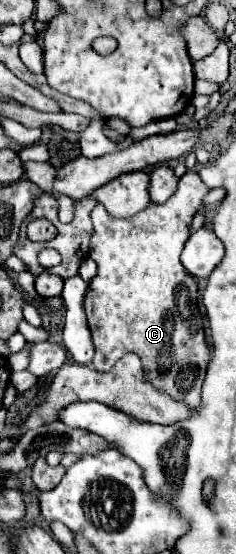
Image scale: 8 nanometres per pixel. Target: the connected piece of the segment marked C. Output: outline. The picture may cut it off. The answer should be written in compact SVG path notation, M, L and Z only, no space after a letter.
M186 172L180 178L178 190L174 196L162 204L150 204L150 208L130 216L130 218L116 218L98 204L92 212L94 232L90 241L89 256L98 264L98 272L92 278L88 292L86 292L86 316L88 326L92 332L92 340L96 346L94 354L94 368L98 372L110 370L118 358L126 352L134 352L140 356L144 366L146 382L150 382L156 390L166 392L178 402L188 404L194 410L200 402L200 388L206 374L206 364L210 360L210 350L206 346L206 336L202 328L202 318L196 308L198 300L198 286L196 280L184 270L180 262L180 254L184 242L190 236L192 216L202 208L202 198L208 194L206 184L200 180L196 172Z

